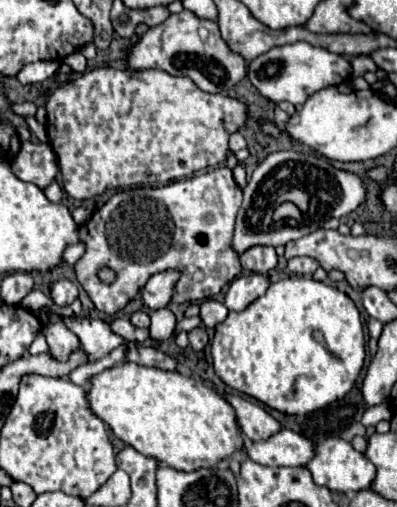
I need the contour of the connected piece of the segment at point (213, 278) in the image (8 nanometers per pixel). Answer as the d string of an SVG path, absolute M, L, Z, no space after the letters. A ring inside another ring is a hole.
M220 166L206 174L184 178L162 188L132 188L116 192L84 226L80 226L80 240L86 242L86 254L76 264L76 276L82 288L88 292L98 310L114 314L122 310L138 290L148 282L152 274L178 270L180 278L174 284L172 302L186 304L196 300L216 298L220 290L232 282L240 272L240 254L232 248L236 214L242 204L242 190L234 182L232 170ZM102 268L112 268L116 272L114 282L102 282L98 272Z

